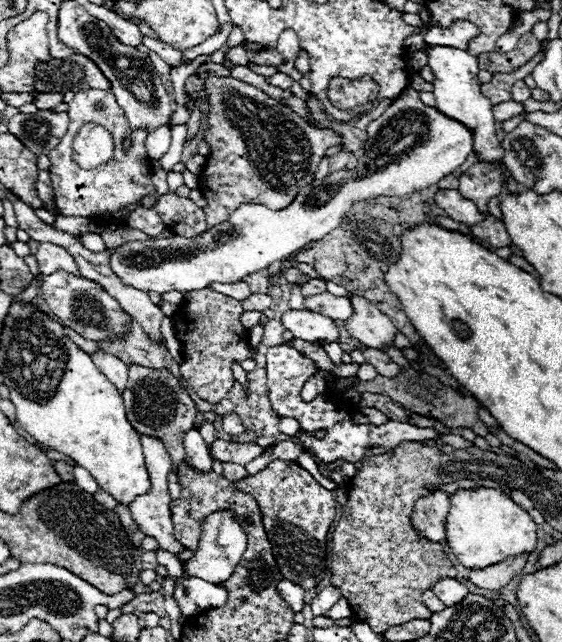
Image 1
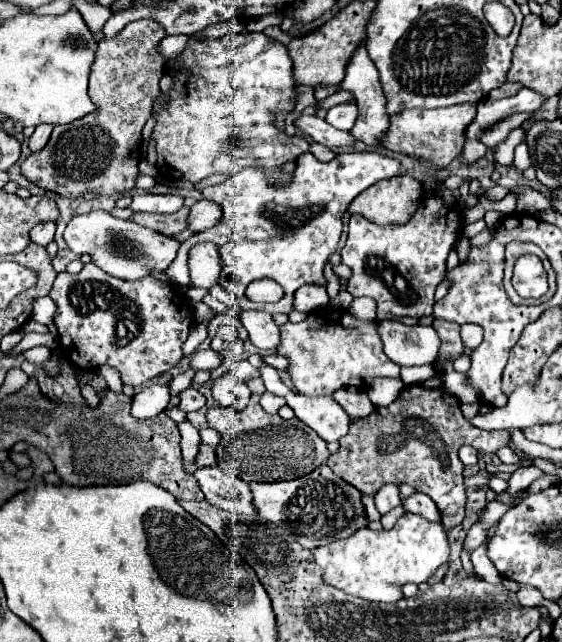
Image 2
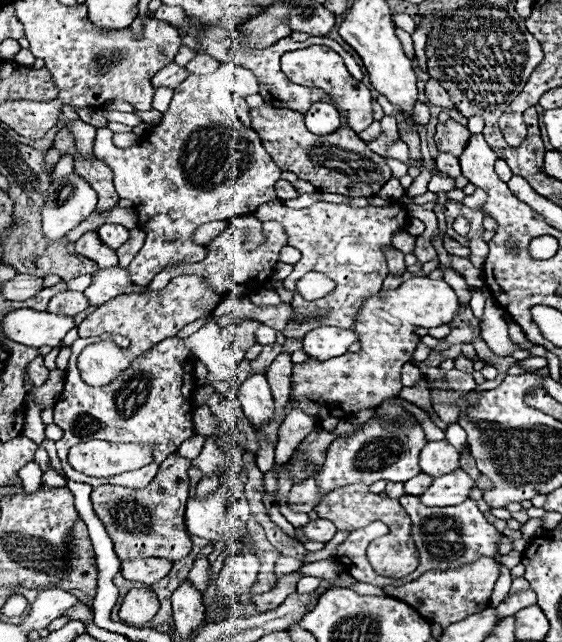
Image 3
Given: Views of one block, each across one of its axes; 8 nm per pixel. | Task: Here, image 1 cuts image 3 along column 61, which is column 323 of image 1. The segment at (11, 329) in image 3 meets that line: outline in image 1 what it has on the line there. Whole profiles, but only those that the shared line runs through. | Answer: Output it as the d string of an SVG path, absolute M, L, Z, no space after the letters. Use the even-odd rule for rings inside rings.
M288 310L282 316L282 324L296 338L312 342L312 344L338 342L340 338L340 330L332 318L310 312L310 310Z

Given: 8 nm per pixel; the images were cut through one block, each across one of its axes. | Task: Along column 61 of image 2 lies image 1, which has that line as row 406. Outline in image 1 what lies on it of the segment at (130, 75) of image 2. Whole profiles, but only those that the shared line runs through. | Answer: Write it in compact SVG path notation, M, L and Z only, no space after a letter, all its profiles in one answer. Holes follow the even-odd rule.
M138 364L128 368L128 388L124 392L124 404L126 404L130 424L140 434L154 434L164 442L164 446L172 458L172 464L174 464L170 478L168 478L168 482L170 482L168 488L170 488L170 494L180 494L180 484L176 482L176 468L184 462L184 456L186 456L182 440L184 440L184 434L190 428L194 428L196 404L188 396L182 382L176 380L170 372L148 370L148 368L142 368Z

